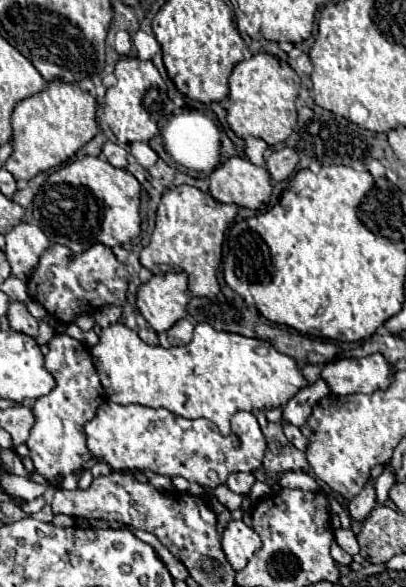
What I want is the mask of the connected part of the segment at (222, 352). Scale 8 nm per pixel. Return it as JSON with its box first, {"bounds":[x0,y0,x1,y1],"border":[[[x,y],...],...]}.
{"bounds":[92,324,308,436],"border":[[[112,324],[102,330],[100,344],[92,348],[92,358],[104,384],[104,390],[112,402],[124,406],[142,404],[150,408],[166,408],[182,418],[206,418],[220,428],[222,436],[230,434],[230,418],[236,412],[282,408],[298,390],[308,386],[296,360],[286,354],[280,354],[270,342],[230,332],[218,332],[210,324],[196,324],[192,342],[182,348],[148,346],[134,330],[126,328],[124,324]]]}

